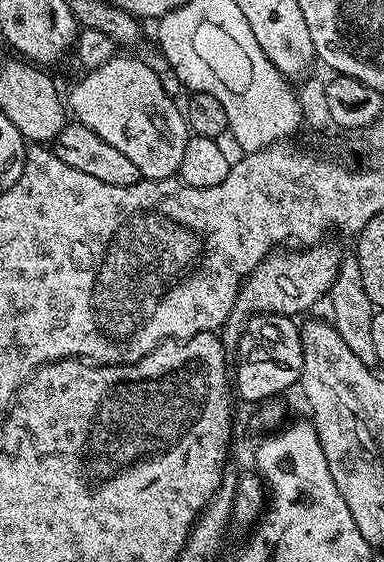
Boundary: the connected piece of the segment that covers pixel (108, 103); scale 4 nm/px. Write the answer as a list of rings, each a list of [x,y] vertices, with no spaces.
[[[115,55],[100,67],[81,74],[82,78],[75,83],[68,93],[68,109],[73,120],[79,125],[87,125],[104,143],[116,147],[136,166],[136,171],[147,181],[165,181],[173,178],[184,157],[184,147],[191,139],[191,132],[186,123],[186,114],[172,98],[166,94],[158,73],[146,61],[138,57]]]

